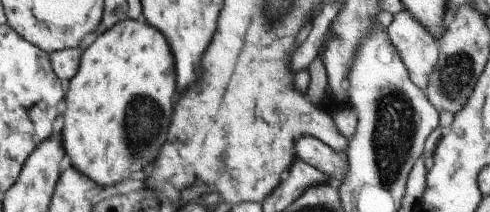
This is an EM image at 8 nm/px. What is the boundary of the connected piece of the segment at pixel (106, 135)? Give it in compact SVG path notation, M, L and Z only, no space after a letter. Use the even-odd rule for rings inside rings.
M126 18L114 27L95 35L85 45L78 73L70 80L66 91L66 110L60 113L57 129L71 165L100 187L116 185L138 171L150 169L156 161L172 119L176 93L174 59L164 35L150 27L144 19Z

